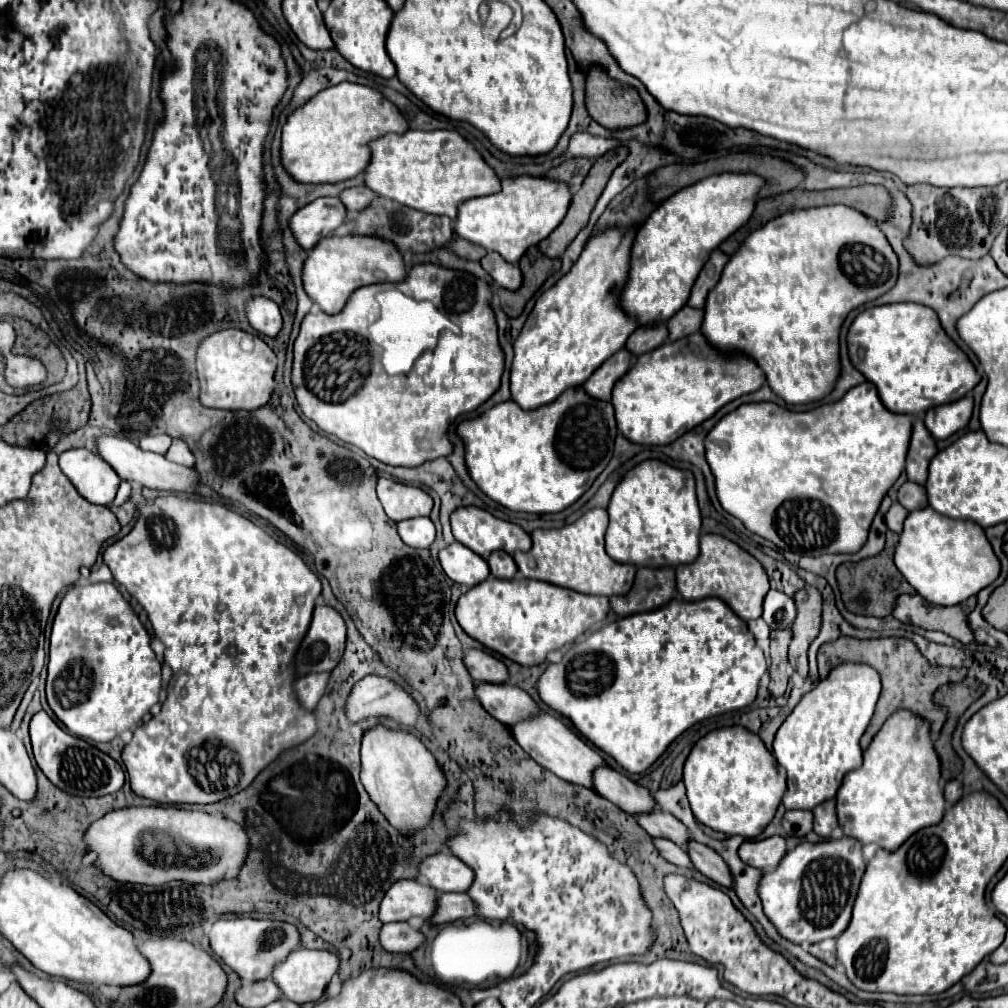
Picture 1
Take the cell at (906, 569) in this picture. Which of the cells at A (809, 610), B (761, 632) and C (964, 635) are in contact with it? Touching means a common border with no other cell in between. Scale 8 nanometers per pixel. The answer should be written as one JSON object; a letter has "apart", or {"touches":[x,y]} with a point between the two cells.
{"A":"apart","B":"apart","C":{"touches":[935,603]}}

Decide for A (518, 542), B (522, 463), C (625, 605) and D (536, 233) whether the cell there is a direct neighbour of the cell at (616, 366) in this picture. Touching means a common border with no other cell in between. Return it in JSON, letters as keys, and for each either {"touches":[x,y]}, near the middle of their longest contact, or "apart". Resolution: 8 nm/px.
{"A":"apart","B":{"touches":[593,396]},"C":"apart","D":"apart"}

